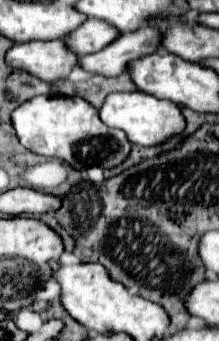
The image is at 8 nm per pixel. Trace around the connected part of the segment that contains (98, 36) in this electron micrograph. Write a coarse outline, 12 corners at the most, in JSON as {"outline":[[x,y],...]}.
{"outline":[[89,18],[67,38],[79,56],[103,50],[121,32]]}

